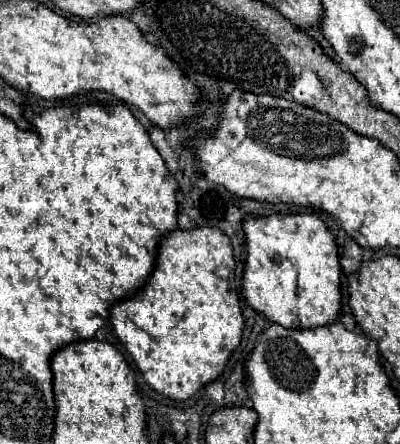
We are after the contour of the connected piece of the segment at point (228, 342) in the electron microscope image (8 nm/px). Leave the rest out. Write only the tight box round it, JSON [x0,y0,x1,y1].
[110,226,244,400]

